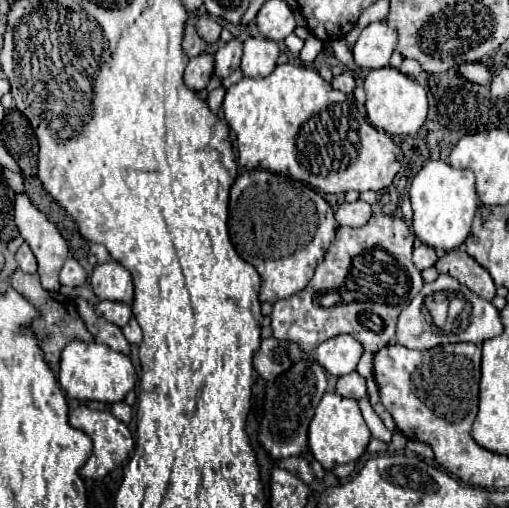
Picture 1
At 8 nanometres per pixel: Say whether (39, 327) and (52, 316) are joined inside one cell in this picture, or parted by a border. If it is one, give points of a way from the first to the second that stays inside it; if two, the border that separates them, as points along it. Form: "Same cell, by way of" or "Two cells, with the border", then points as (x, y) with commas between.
Same cell, by way of (47, 324)

